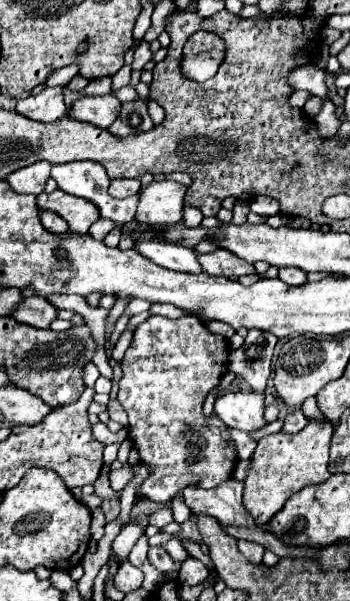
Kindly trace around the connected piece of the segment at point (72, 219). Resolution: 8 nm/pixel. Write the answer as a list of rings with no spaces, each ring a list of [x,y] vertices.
[[[62,189],[38,195],[38,207],[58,211],[58,215],[68,221],[72,233],[88,233],[90,225],[100,219],[100,211],[94,203],[90,203],[88,199],[68,195]]]

